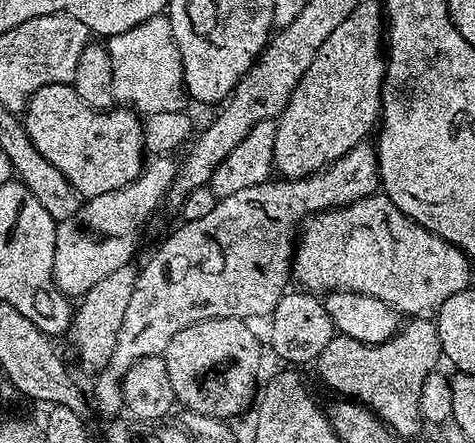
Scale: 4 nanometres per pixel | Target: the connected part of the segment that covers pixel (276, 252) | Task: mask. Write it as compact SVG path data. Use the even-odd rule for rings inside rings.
M363 141L352 149L348 149L348 153L344 153L344 157L340 157L336 162L330 164L329 167L325 167L323 171L317 171L314 175L309 175L303 179L288 179L277 181L278 183L274 182L267 181L260 185L252 185L252 189L240 189L240 193L232 193L232 197L219 199L218 204L207 215L200 217L200 221L183 222L181 224L182 227L176 228L155 249L154 256L143 267L140 267L138 280L132 289L132 298L128 301L128 309L124 309L124 321L120 325L120 333L116 333L116 349L112 349L112 357L108 361L108 365L104 365L104 369L93 376L94 399L92 395L92 407L95 407L100 414L114 415L117 411L121 412L123 410L122 398L124 397L124 389L122 388L122 382L124 381L124 373L128 373L128 369L132 369L132 365L144 357L152 357L153 355L165 356L172 337L176 337L176 333L180 333L180 329L188 329L188 325L196 325L200 321L208 321L209 319L244 319L254 321L254 318L265 320L271 315L276 309L276 301L280 301L280 297L286 294L288 290L286 282L291 282L292 260L296 250L296 240L300 235L300 228L311 215L318 215L322 211L332 211L335 207L347 207L349 203L355 203L364 197L375 194L380 187L378 153L373 142Z

